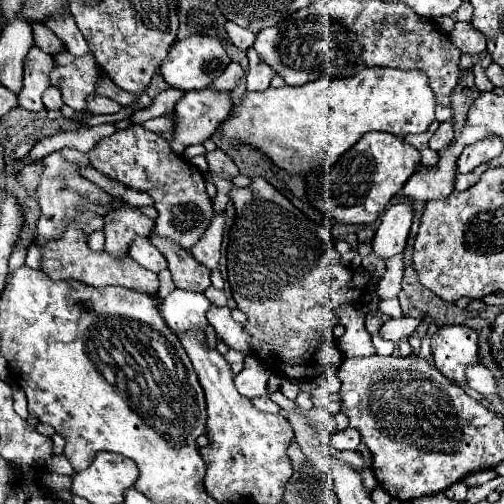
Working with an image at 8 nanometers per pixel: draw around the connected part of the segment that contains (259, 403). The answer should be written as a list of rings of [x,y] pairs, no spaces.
[[[263,395],[263,397],[257,397],[253,399],[253,405],[259,409],[259,411],[265,411],[265,413],[279,413],[279,405],[275,405],[269,395]]]

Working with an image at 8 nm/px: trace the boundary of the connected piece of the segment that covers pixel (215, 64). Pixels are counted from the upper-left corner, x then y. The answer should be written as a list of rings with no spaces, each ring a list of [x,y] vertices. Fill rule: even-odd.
[[[193,35],[187,37],[185,41],[173,43],[167,59],[161,63],[161,73],[171,87],[177,87],[181,91],[193,91],[209,87],[215,81],[215,77],[219,77],[225,71],[229,61],[231,61],[229,55],[225,53],[223,45],[217,39],[207,35]]]

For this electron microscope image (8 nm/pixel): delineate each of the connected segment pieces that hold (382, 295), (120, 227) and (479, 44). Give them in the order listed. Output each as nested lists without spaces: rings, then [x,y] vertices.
[[[403,253],[389,257],[385,261],[385,265],[387,265],[387,269],[385,269],[383,277],[379,279],[379,283],[375,285],[375,291],[377,291],[379,299],[391,299],[391,297],[397,297],[399,295],[403,273],[405,273]]]
[[[125,205],[123,209],[109,211],[105,215],[105,251],[113,257],[127,257],[129,245],[135,237],[147,237],[153,231],[153,221],[143,215],[137,207]]]
[[[455,21],[453,31],[449,33],[449,39],[455,43],[457,49],[469,55],[479,55],[485,51],[485,37],[471,25],[471,23],[461,23]]]

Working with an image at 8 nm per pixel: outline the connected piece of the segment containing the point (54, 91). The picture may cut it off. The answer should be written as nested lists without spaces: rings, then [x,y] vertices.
[[[47,87],[43,93],[43,103],[45,103],[45,109],[61,109],[63,107],[61,91],[57,87]]]

